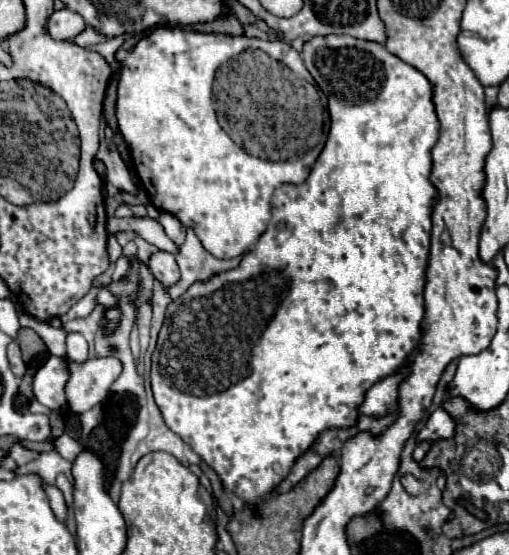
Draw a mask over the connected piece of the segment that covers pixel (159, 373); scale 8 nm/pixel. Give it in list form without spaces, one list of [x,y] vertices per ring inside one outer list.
[[[325,35],[325,37],[313,37],[303,45],[303,61],[307,71],[313,75],[313,79],[317,81],[317,85],[321,87],[321,91],[325,95],[329,95],[329,113],[331,113],[331,129],[329,129],[329,137],[325,143],[325,149],[321,151],[319,159],[315,161],[309,177],[305,183],[301,185],[281,185],[275,189],[273,193],[273,217],[267,225],[267,231],[259,237],[259,241],[251,247],[249,253],[243,255],[239,267],[223,271],[223,273],[215,273],[205,281],[197,281],[193,283],[181,297],[177,297],[175,301],[171,301],[171,305],[167,307],[167,319],[159,331],[159,341],[157,341],[157,349],[153,351],[153,365],[151,365],[151,387],[153,387],[153,395],[155,395],[155,403],[165,419],[165,425],[177,433],[221,479],[225,491],[237,495],[243,503],[249,505],[259,505],[267,495],[273,495],[273,491],[279,487],[279,481],[283,481],[283,477],[287,477],[287,473],[291,473],[291,465],[295,465],[295,457],[299,457],[299,453],[307,453],[307,449],[311,449],[311,445],[315,445],[315,437],[319,437],[319,433],[323,433],[323,429],[347,429],[351,425],[357,425],[357,417],[359,417],[359,401],[363,401],[363,393],[367,393],[367,389],[371,389],[371,385],[375,385],[375,381],[381,381],[383,377],[395,373],[409,357],[411,353],[417,349],[419,345],[419,337],[421,337],[421,321],[423,321],[423,283],[425,283],[425,269],[427,269],[427,259],[429,259],[429,235],[431,235],[431,207],[433,207],[433,197],[435,197],[435,187],[429,181],[429,171],[431,171],[431,147],[437,141],[439,135],[439,121],[435,117],[435,107],[431,101],[431,83],[427,81],[427,77],[423,73],[419,73],[415,67],[407,65],[405,61],[401,61],[399,57],[391,55],[383,45],[373,43],[373,41],[361,41],[349,35]]]

